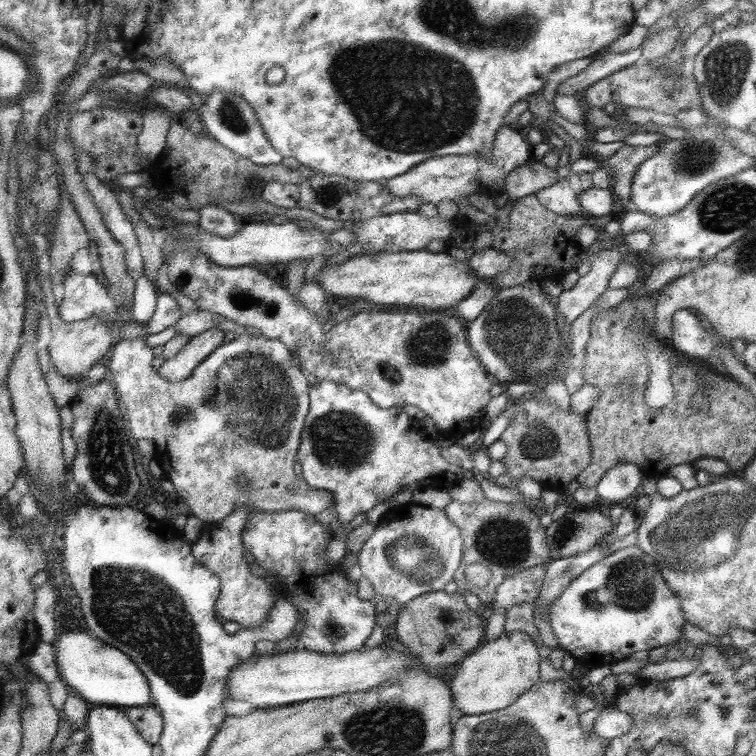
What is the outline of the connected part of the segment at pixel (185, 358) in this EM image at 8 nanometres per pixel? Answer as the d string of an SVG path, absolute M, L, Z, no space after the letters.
M216 328L192 336L177 354L164 360L161 365L157 365L155 371L166 381L179 382L179 380L187 378L193 368L203 362L208 354L221 346L223 339L223 331Z

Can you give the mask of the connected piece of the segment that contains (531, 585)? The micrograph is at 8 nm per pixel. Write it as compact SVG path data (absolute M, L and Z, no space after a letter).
M546 563L530 566L504 577L494 590L493 610L507 610L513 605L533 603L544 577L545 565Z

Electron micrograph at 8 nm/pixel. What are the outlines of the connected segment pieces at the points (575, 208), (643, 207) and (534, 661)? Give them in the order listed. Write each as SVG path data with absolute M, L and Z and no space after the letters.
M566 179L552 183L551 186L543 187L534 192L533 195L539 201L540 206L553 214L561 217L582 215L578 198L575 197Z
M683 109L673 113L678 126L689 137L668 139L656 143L656 153L644 160L635 171L630 186L631 209L651 217L663 218L679 212L701 189L720 178L730 177L754 165L750 155L732 147L722 137L724 126L706 117L703 109Z
M521 632L501 633L490 641L482 641L475 652L461 659L455 677L447 683L452 694L452 706L463 715L478 715L501 710L539 680L537 646L530 636Z

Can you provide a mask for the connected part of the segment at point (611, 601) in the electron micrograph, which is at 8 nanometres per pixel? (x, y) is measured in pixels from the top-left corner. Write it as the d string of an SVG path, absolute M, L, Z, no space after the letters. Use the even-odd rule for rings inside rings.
M629 546L622 550L617 550L607 554L601 560L598 560L595 564L588 566L575 580L570 582L570 585L563 590L563 592L551 603L550 611L548 614L548 624L557 640L559 649L570 654L576 663L579 663L589 669L593 667L603 666L605 664L611 664L619 660L625 660L633 652L637 650L651 650L658 646L666 646L667 644L677 643L683 639L682 628L684 624L684 618L682 610L679 606L677 597L671 592L671 589L665 584L663 577L660 575L660 570L654 564L654 560L643 552L640 552L635 546Z

